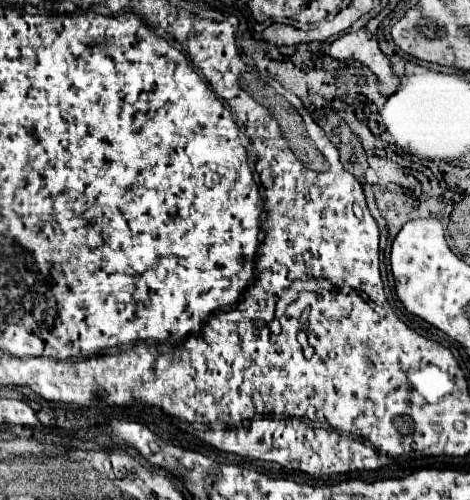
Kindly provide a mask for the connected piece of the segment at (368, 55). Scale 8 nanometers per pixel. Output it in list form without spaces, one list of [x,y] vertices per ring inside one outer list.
[[[367,28],[339,36],[331,44],[331,56],[337,60],[359,60],[367,68],[371,68],[379,78],[383,96],[391,96],[397,92],[399,78],[393,74],[389,58],[381,52],[377,38]]]

